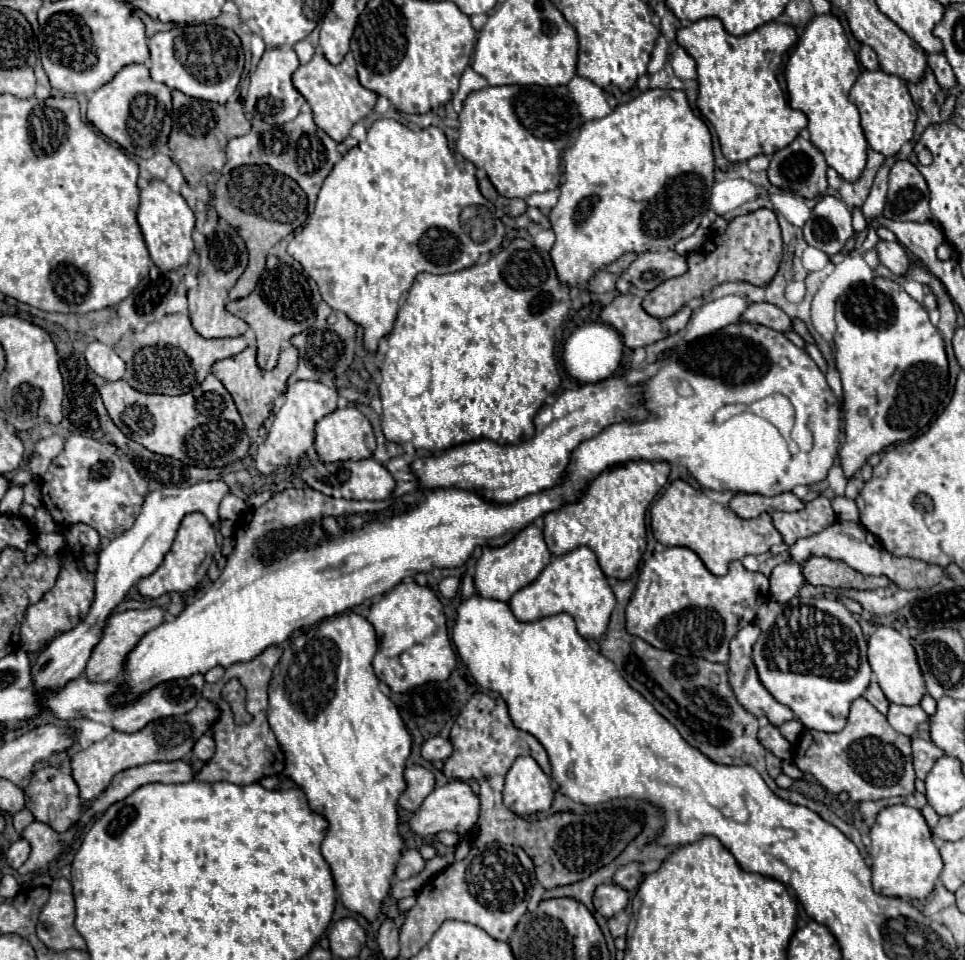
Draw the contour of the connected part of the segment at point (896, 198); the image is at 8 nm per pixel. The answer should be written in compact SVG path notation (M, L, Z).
M896 160L888 178L888 200L882 216L898 222L930 220L928 186L924 176L908 160Z

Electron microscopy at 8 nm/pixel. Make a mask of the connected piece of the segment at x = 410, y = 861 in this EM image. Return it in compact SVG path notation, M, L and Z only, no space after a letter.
M406 850L396 866L396 878L404 880L404 878L412 878L416 874L420 874L426 866L426 860L420 856L418 850Z

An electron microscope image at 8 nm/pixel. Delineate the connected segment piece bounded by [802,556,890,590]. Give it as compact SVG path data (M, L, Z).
M810 556L802 564L802 574L812 586L830 586L830 588L856 588L856 590L874 590L878 586L888 586L886 576L874 578L864 576L850 568L846 562L832 560L826 556Z

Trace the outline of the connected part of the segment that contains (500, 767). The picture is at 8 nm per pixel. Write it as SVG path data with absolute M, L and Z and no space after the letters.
M478 692L464 706L450 730L450 742L454 744L454 754L444 762L444 774L450 780L482 780L494 774L506 774L518 756L530 754L540 768L548 774L550 762L544 746L528 732L518 730L508 714L508 704L500 696L488 696Z

